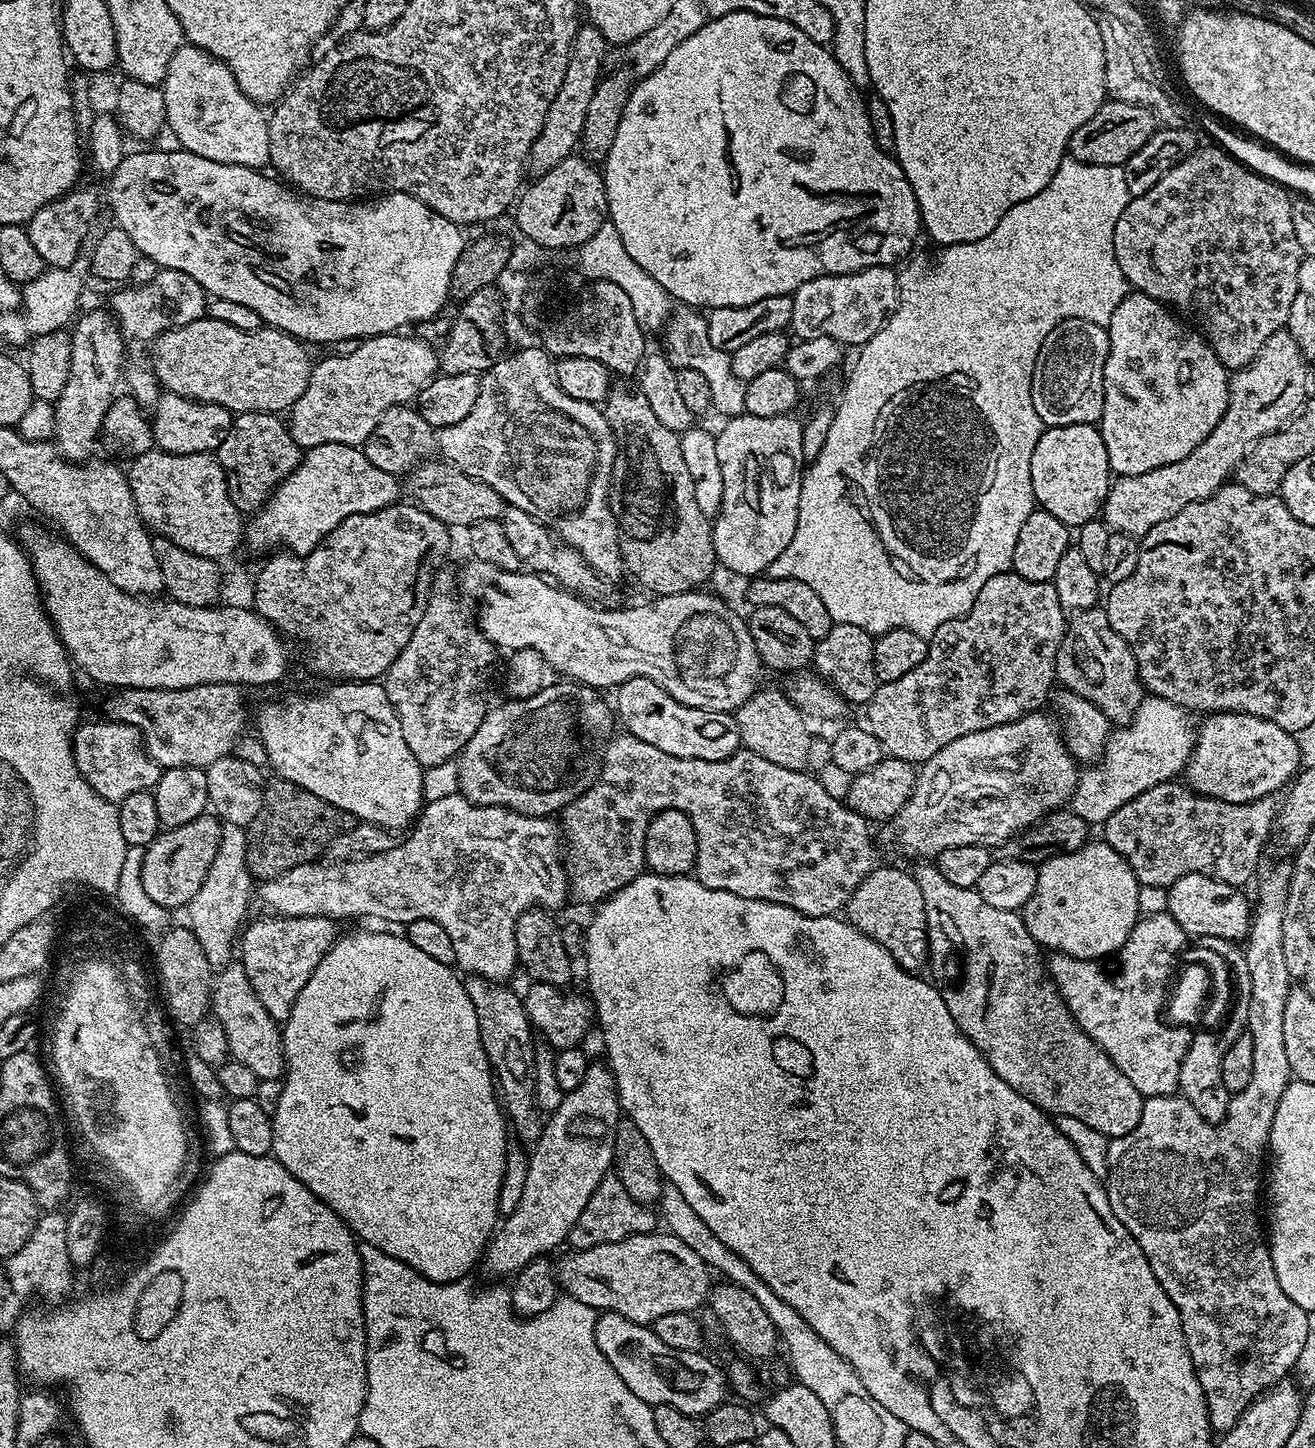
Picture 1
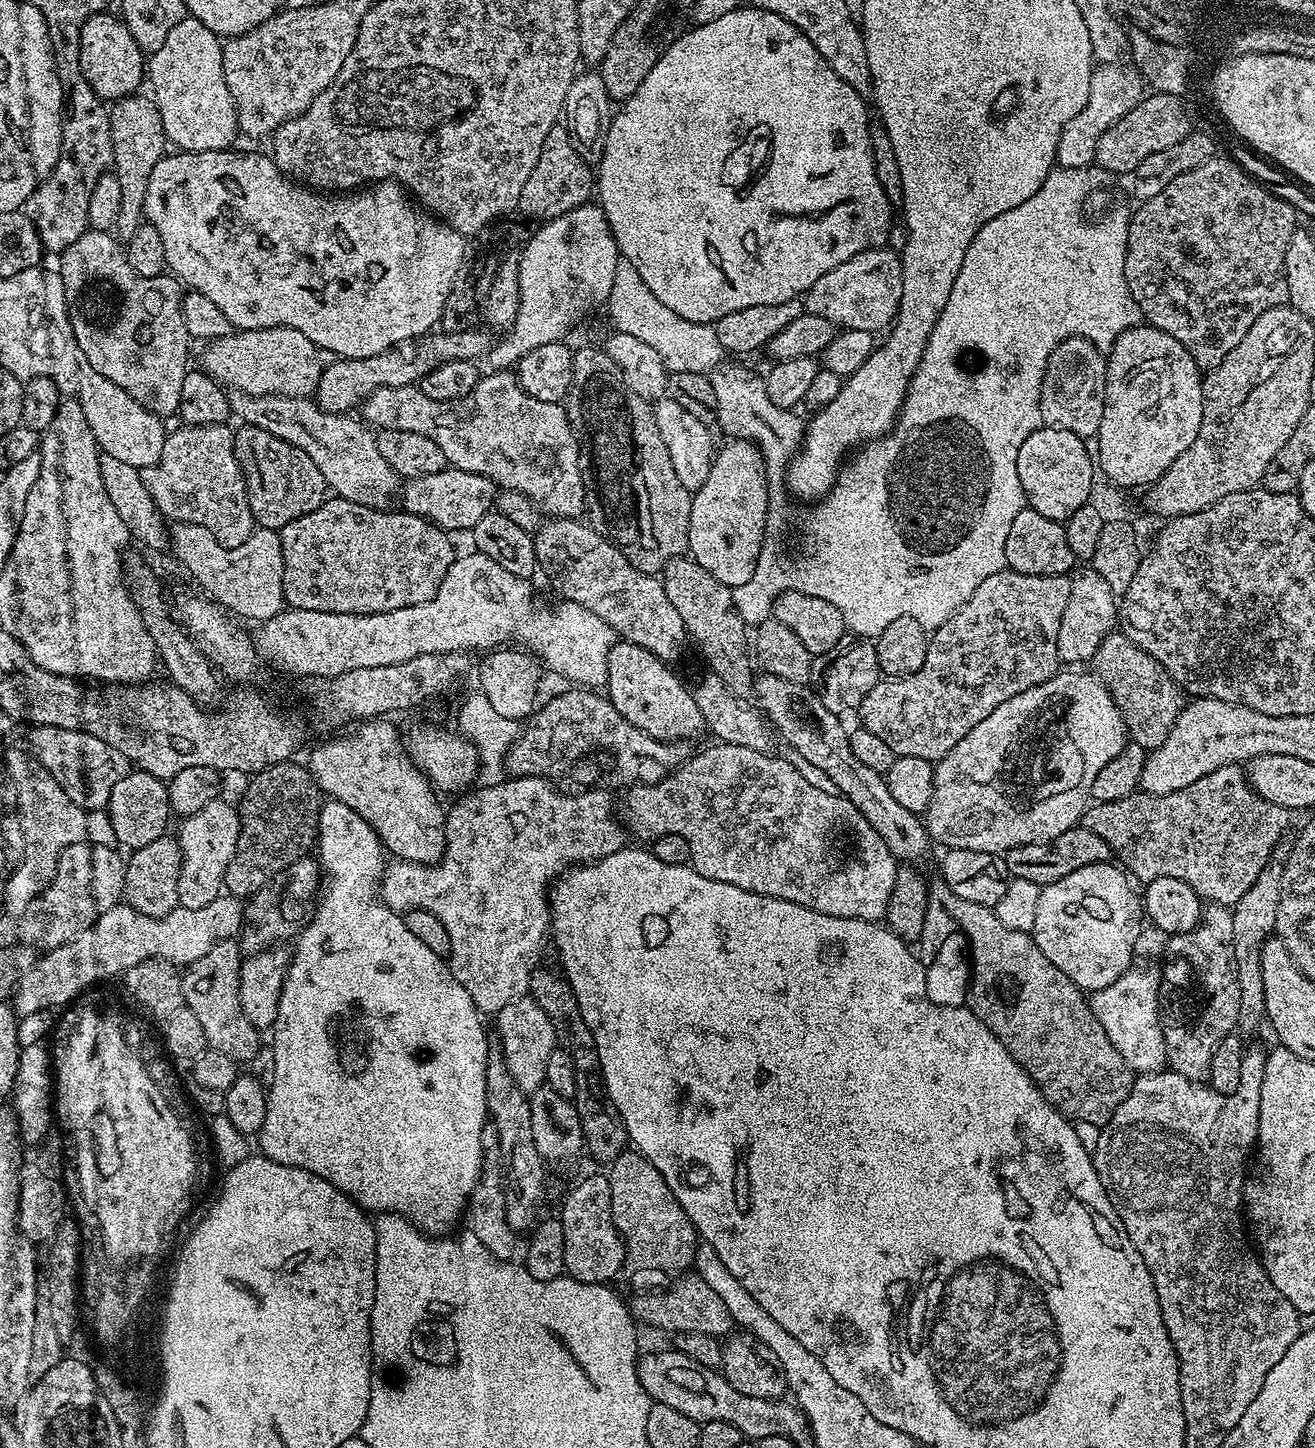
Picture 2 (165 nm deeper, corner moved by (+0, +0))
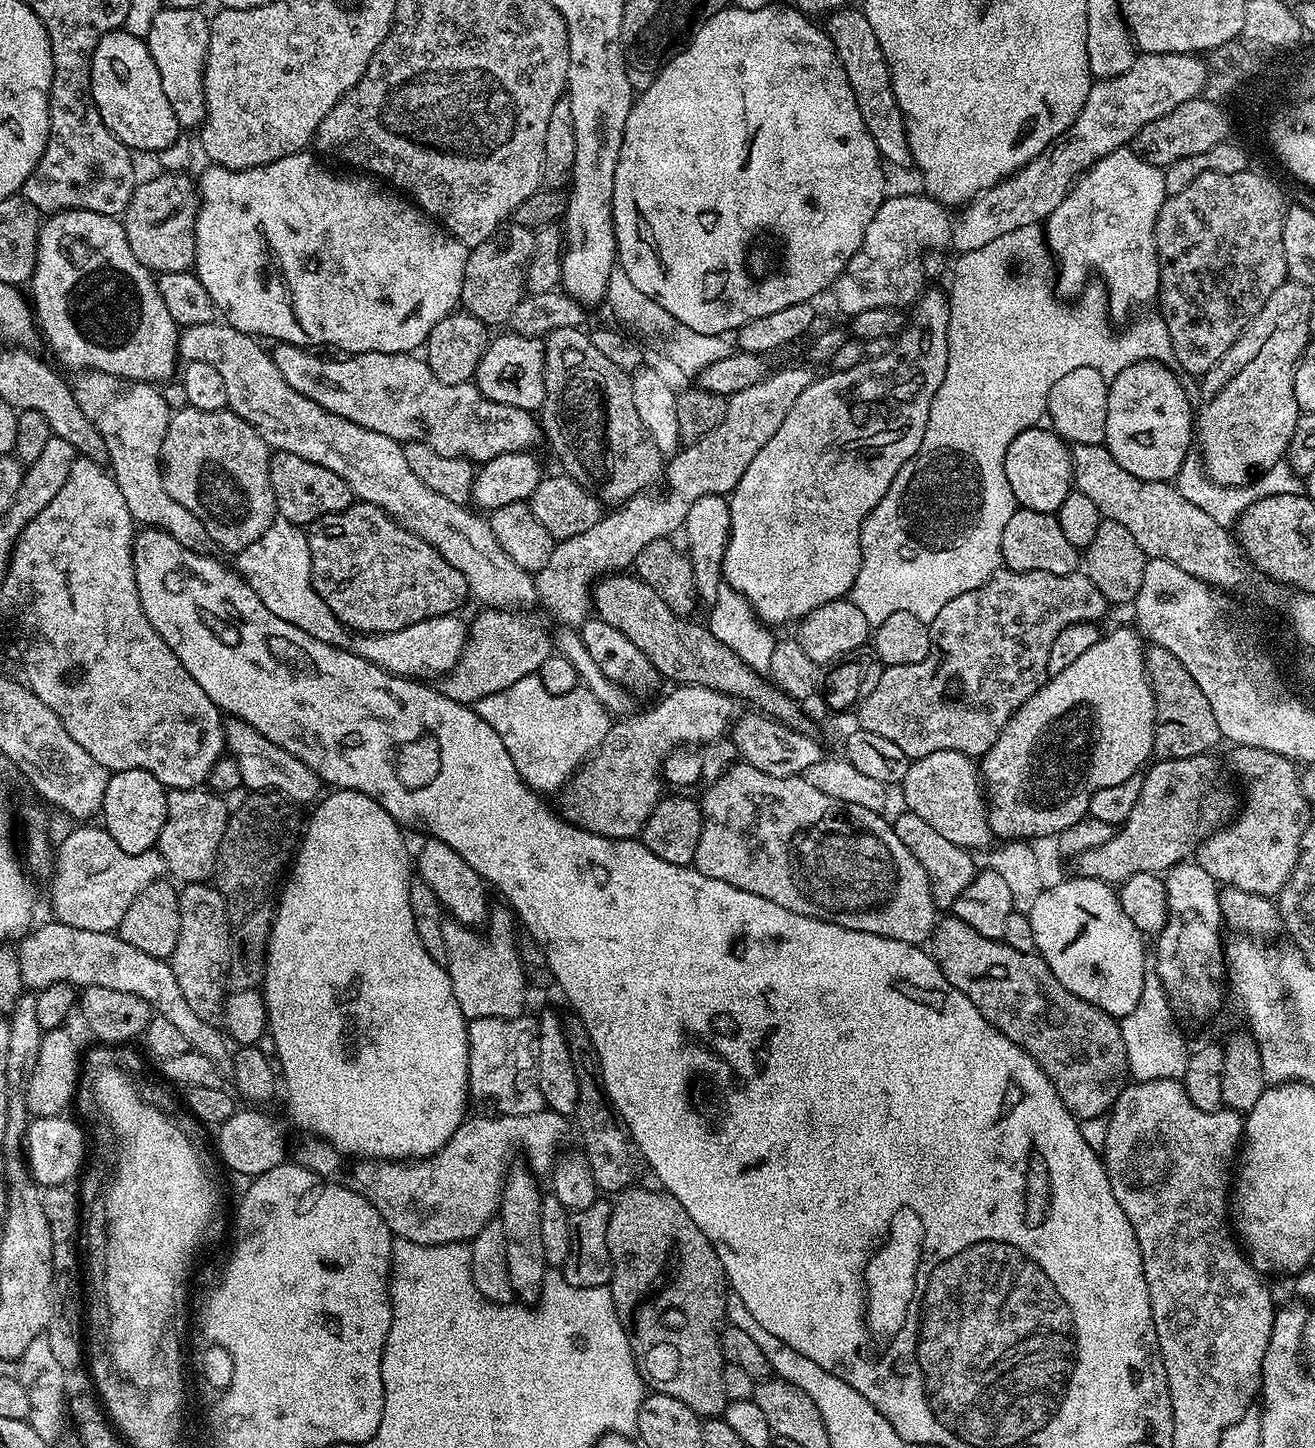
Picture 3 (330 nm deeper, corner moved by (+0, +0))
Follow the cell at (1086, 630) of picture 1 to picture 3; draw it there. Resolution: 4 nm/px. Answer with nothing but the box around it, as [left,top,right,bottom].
[1144,647,1222,760]

